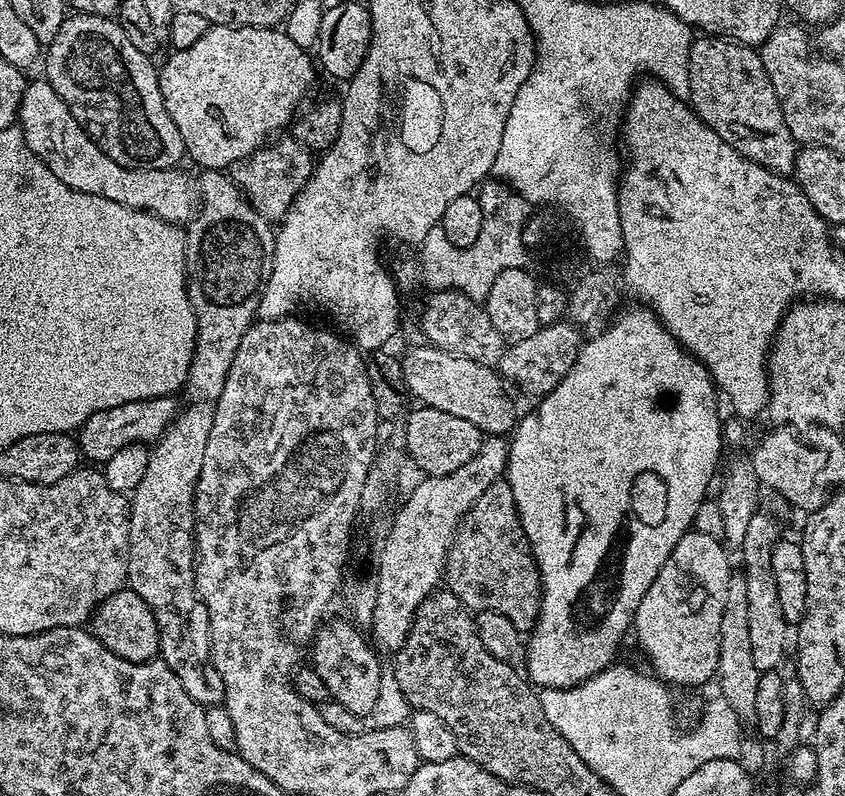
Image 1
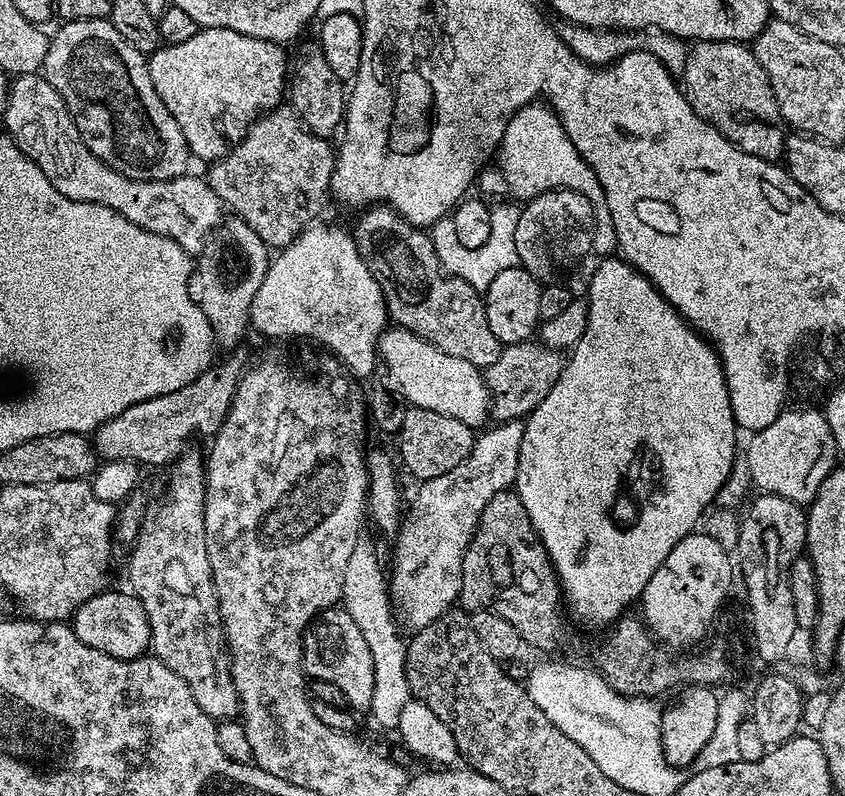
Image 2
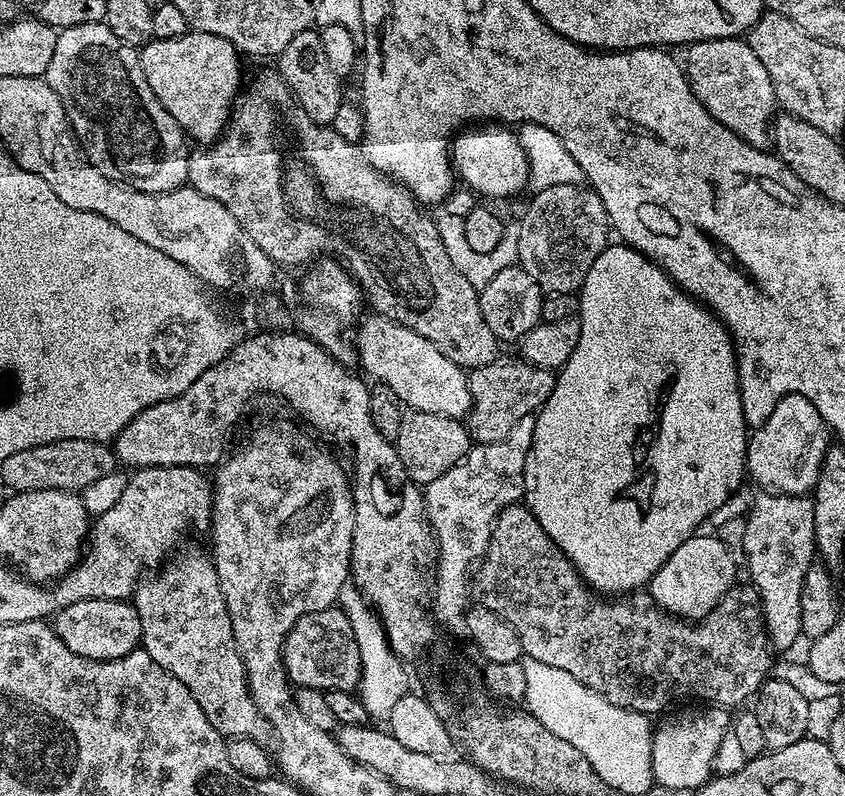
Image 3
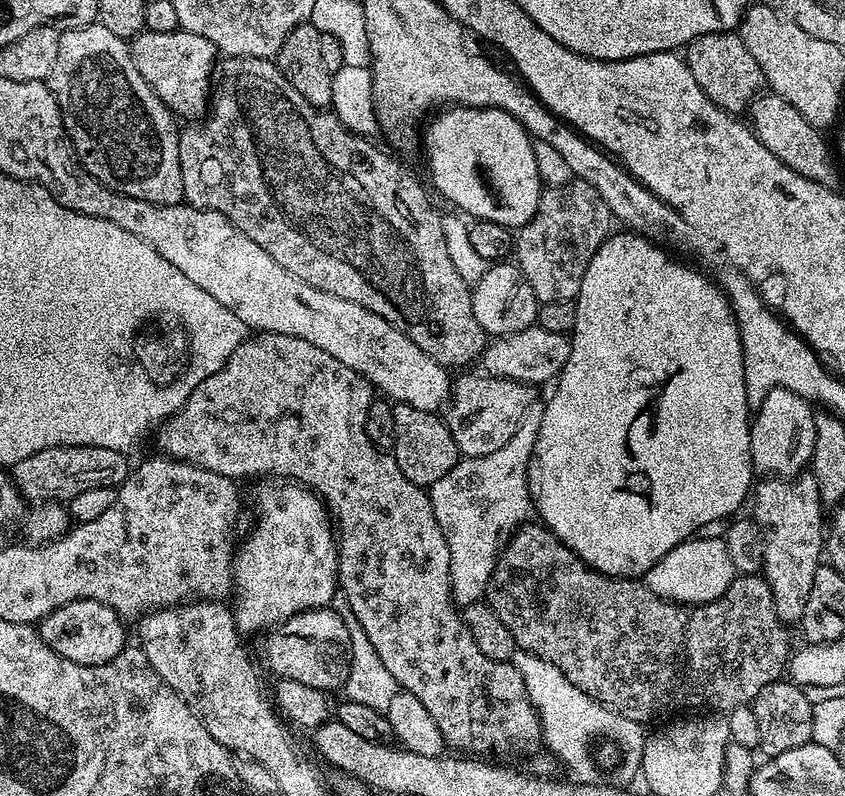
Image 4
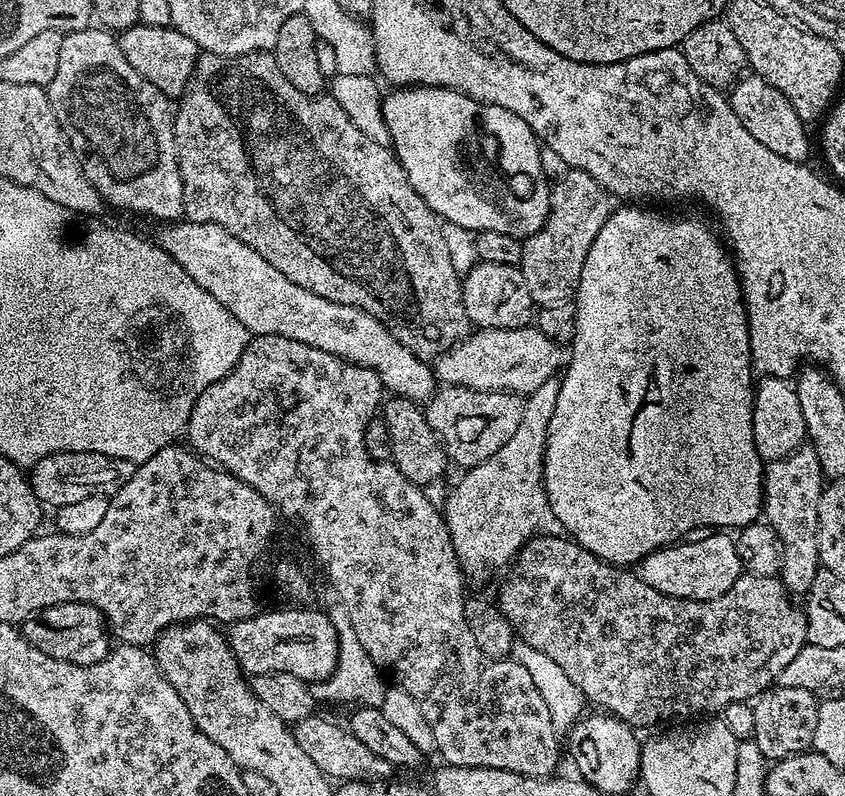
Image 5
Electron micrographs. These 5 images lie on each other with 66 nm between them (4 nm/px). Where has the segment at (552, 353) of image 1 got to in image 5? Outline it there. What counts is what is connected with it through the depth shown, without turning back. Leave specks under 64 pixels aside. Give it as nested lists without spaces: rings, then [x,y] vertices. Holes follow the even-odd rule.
[[[462,386],[437,387],[431,400],[423,405],[426,422],[439,436],[448,459],[453,465],[461,464],[467,470],[486,462],[522,426],[525,397],[514,392],[483,392]]]

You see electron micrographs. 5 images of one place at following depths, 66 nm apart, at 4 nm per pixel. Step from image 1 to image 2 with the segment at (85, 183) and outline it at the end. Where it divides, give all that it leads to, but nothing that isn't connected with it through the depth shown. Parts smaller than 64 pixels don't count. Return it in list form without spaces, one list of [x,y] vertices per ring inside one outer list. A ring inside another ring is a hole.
[[[43,75],[18,76],[11,81],[8,90],[8,105],[6,114],[2,118],[2,124],[8,127],[5,129],[7,135],[12,137],[12,141],[19,148],[24,149],[28,157],[42,170],[42,174],[46,174],[46,178],[50,178],[50,182],[63,196],[78,202],[110,206],[110,210],[122,214],[122,218],[134,222],[134,226],[147,232],[157,232],[159,236],[165,236],[178,242],[178,246],[182,246],[184,251],[189,254],[199,253],[221,223],[222,205],[203,175],[185,174],[169,180],[131,180],[129,176],[123,176],[118,170],[101,162],[88,149],[86,142],[82,142],[82,138],[78,134],[78,126],[72,115],[68,113],[66,102],[62,102],[58,90],[54,90],[54,86],[50,86],[50,82],[45,80]]]

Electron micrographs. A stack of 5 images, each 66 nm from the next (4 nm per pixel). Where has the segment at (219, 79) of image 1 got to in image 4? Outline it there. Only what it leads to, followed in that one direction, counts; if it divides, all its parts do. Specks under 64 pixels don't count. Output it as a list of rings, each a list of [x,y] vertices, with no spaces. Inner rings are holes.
[[[145,30],[132,37],[130,47],[134,66],[138,66],[150,90],[158,94],[158,98],[172,113],[180,118],[200,118],[207,113],[214,87],[214,61],[218,53],[212,43],[202,38],[202,34],[183,30],[154,34]]]

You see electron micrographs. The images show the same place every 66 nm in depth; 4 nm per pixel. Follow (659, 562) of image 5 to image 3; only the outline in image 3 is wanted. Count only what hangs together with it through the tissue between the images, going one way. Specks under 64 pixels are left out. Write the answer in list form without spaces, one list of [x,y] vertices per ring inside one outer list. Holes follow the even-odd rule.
[[[697,534],[682,542],[682,546],[678,546],[678,550],[674,550],[674,554],[670,554],[670,558],[666,558],[666,562],[662,562],[660,569],[652,575],[652,600],[671,616],[693,622],[701,620],[737,583],[737,557],[729,552],[719,535],[710,535]]]

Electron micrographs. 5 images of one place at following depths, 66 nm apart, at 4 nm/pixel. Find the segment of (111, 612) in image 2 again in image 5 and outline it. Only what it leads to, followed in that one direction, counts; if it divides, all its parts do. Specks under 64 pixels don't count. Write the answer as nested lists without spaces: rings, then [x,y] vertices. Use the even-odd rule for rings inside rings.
[[[89,604],[50,606],[25,620],[22,631],[30,646],[36,646],[42,654],[50,654],[50,658],[58,658],[62,662],[90,666],[102,662],[110,651],[110,629],[104,615]]]

